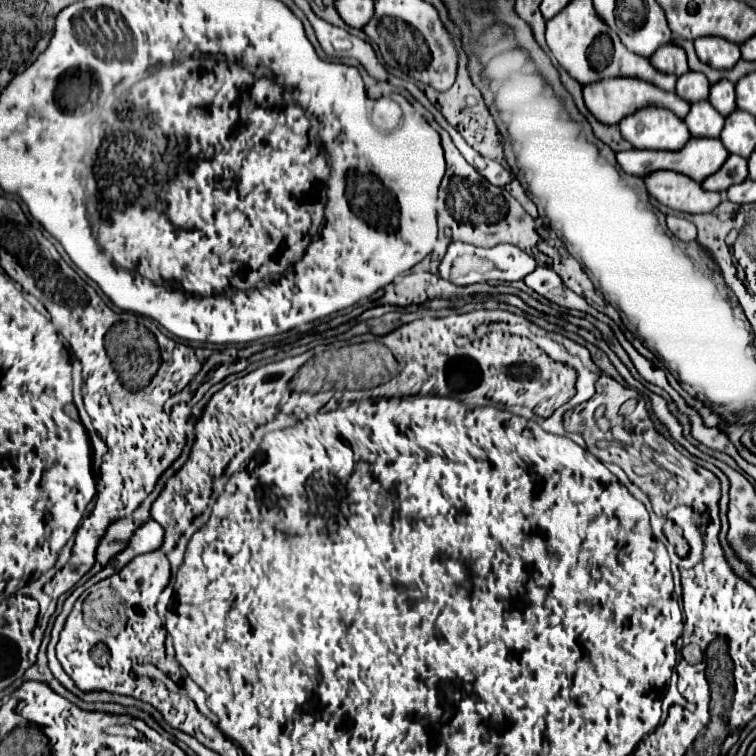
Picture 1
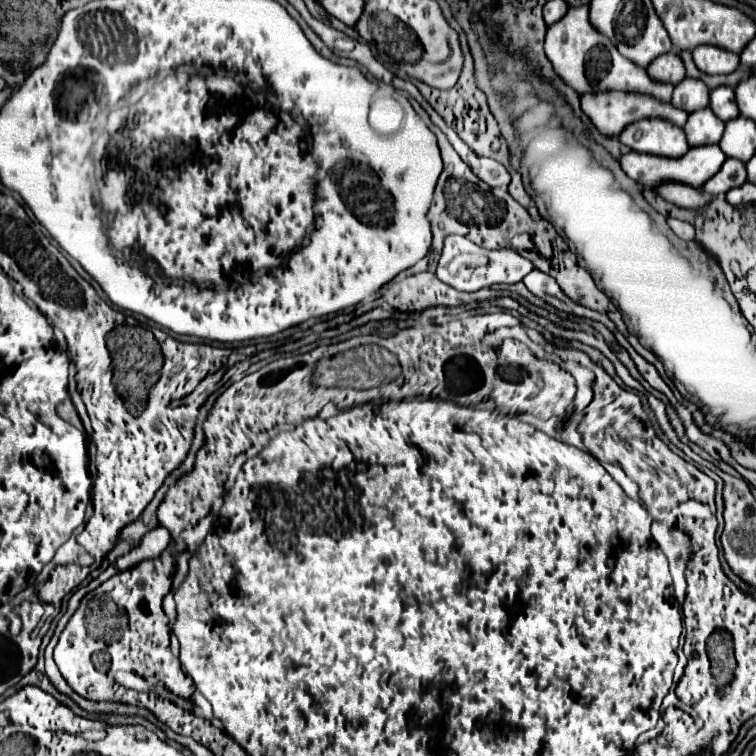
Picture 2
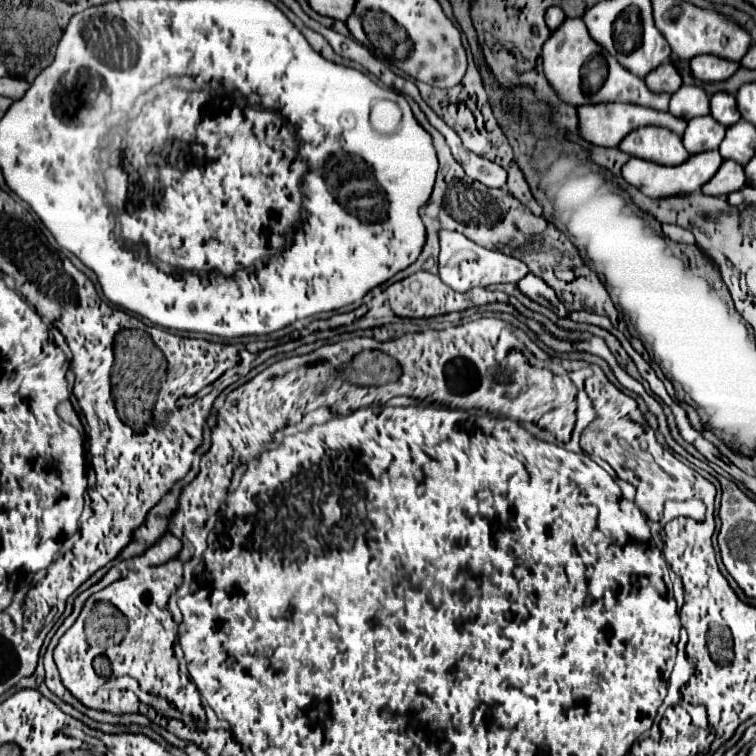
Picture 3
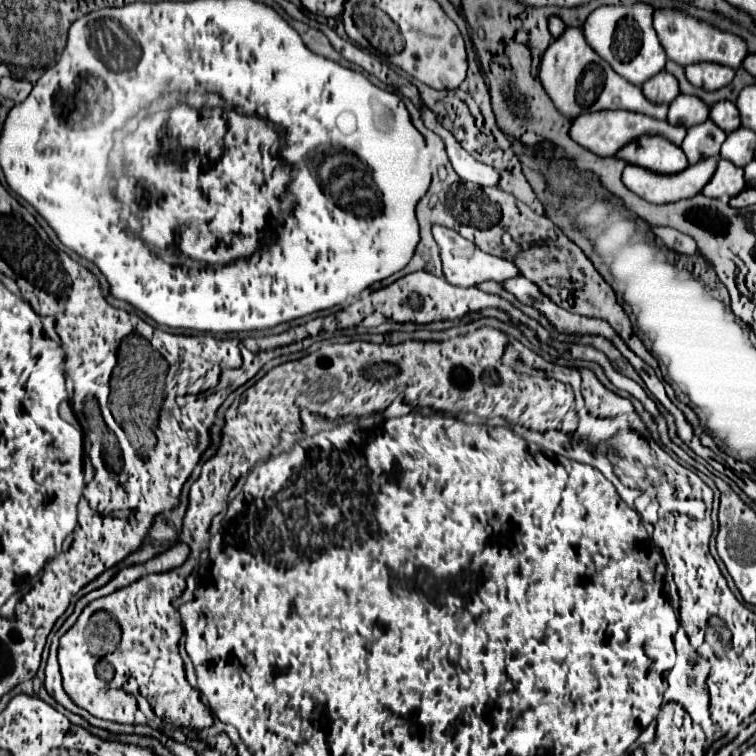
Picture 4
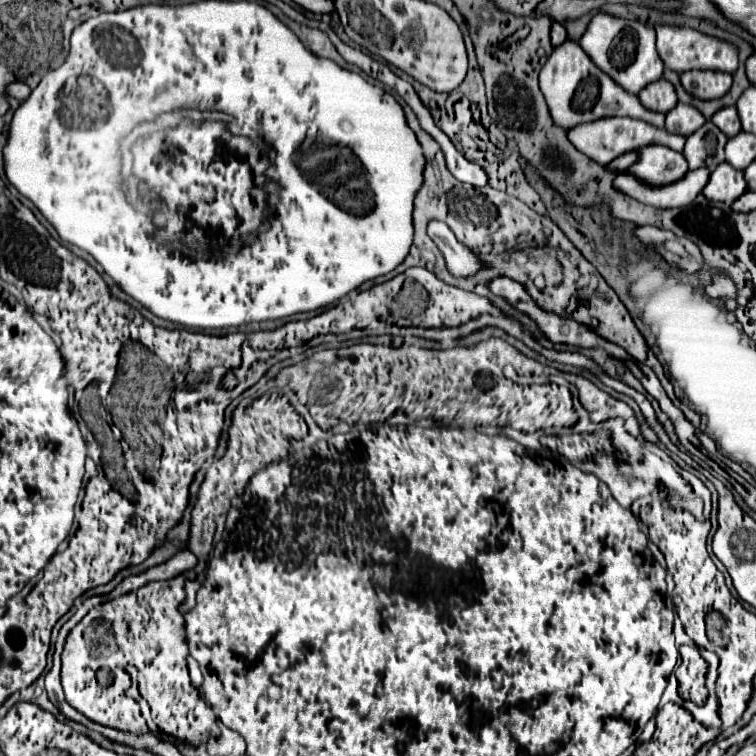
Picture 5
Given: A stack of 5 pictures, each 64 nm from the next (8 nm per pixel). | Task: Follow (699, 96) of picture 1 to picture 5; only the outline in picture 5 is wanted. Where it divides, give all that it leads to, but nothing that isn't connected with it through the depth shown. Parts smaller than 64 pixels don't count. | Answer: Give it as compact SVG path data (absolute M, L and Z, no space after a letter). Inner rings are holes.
M676 104L676 108L666 114L666 130L670 134L690 136L702 124L704 124L704 116L696 108L686 106L686 104Z

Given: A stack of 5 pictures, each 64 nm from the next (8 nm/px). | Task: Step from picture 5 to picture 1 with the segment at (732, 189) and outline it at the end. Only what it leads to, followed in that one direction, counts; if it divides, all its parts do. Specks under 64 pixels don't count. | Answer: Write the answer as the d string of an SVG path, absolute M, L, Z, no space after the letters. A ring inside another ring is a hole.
M728 156L728 160L722 164L722 168L708 176L702 182L704 190L712 190L712 192L722 192L728 190L732 184L740 184L744 178L748 176L748 168L746 168L746 160L742 156Z

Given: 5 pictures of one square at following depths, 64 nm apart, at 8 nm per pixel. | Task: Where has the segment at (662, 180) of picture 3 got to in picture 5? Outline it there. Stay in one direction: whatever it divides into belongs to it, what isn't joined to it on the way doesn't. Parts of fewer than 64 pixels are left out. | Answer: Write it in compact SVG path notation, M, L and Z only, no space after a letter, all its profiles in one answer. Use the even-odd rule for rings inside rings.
M698 168L696 172L688 172L684 180L678 180L676 184L664 186L664 188L648 188L646 184L640 184L638 180L632 180L632 176L616 176L614 178L614 188L624 192L626 196L650 204L654 208L670 210L670 208L682 208L688 206L706 186L710 176L708 168Z

